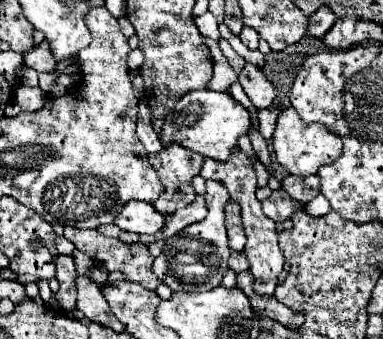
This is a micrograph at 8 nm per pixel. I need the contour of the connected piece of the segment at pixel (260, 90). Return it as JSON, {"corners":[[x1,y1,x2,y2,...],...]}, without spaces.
{"corners":[[246,63,238,75,238,81,244,87,246,95,250,97,250,101,254,103,256,109,266,109,272,105,272,99,276,97,274,87,270,85,270,81,262,75,262,71,258,67]]}

